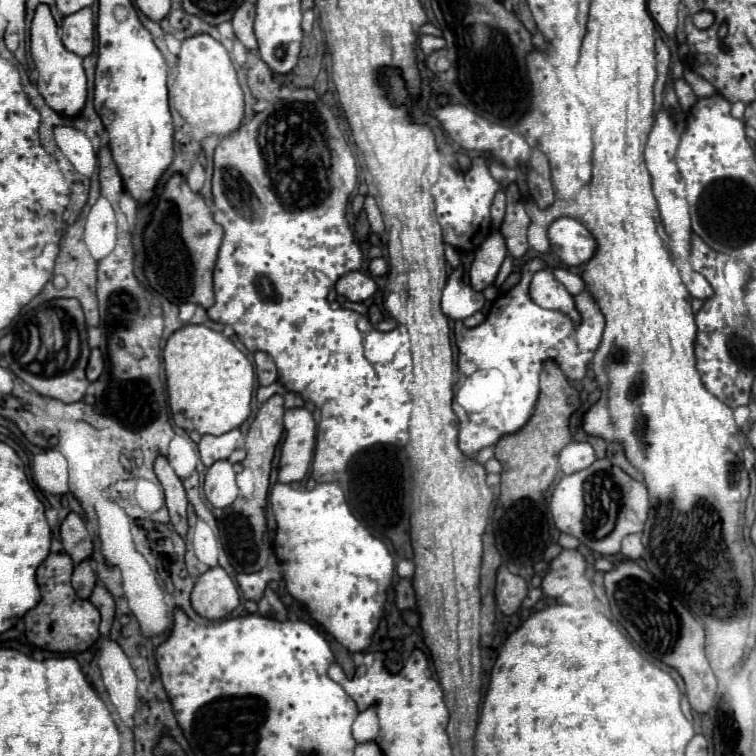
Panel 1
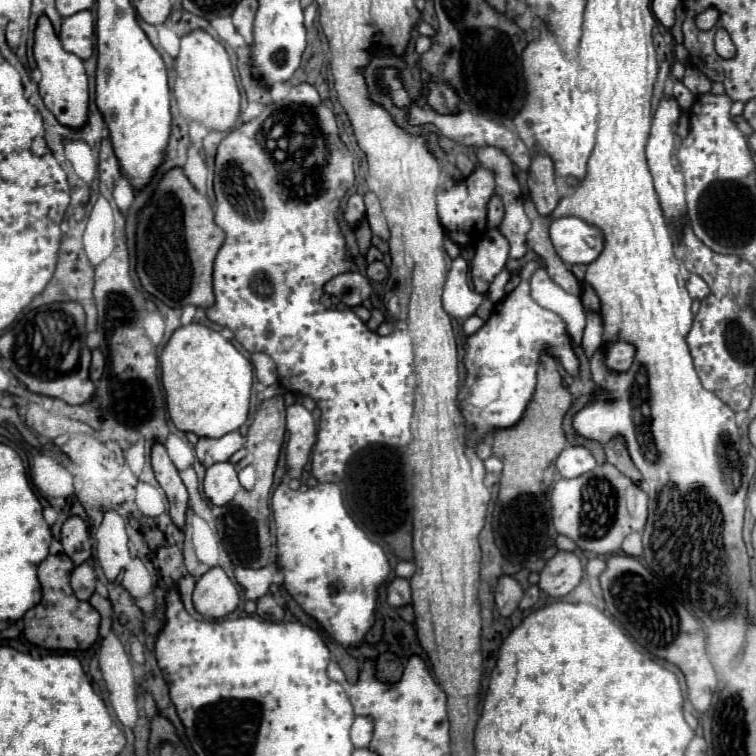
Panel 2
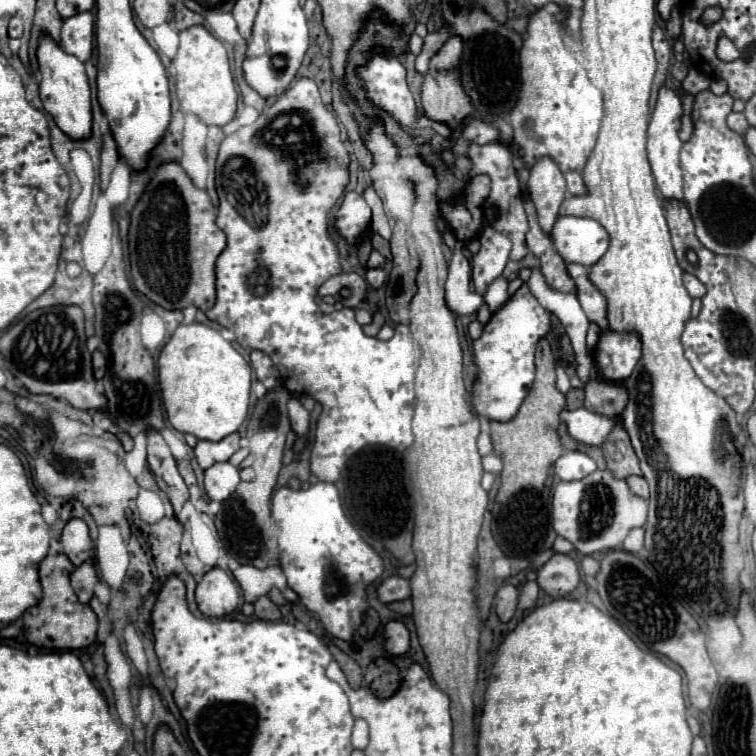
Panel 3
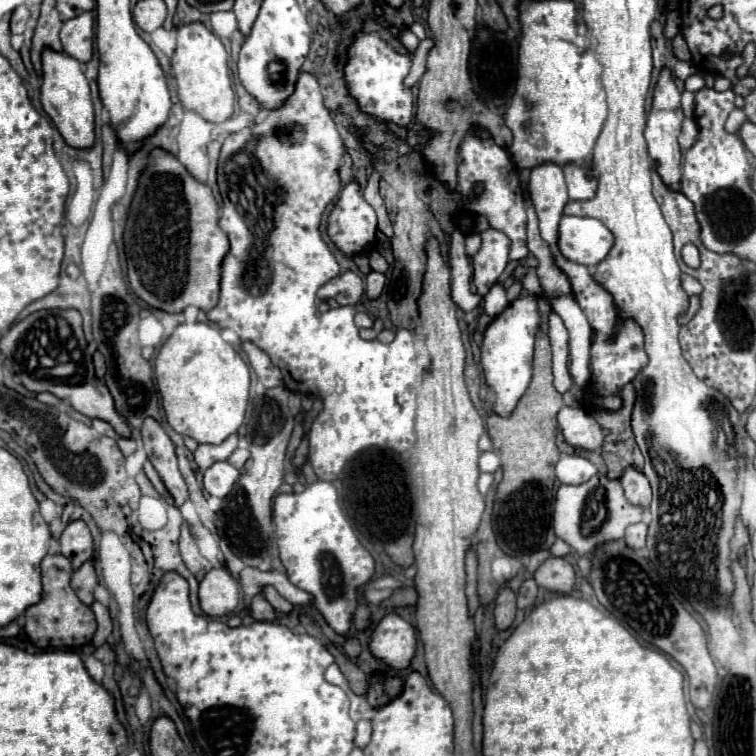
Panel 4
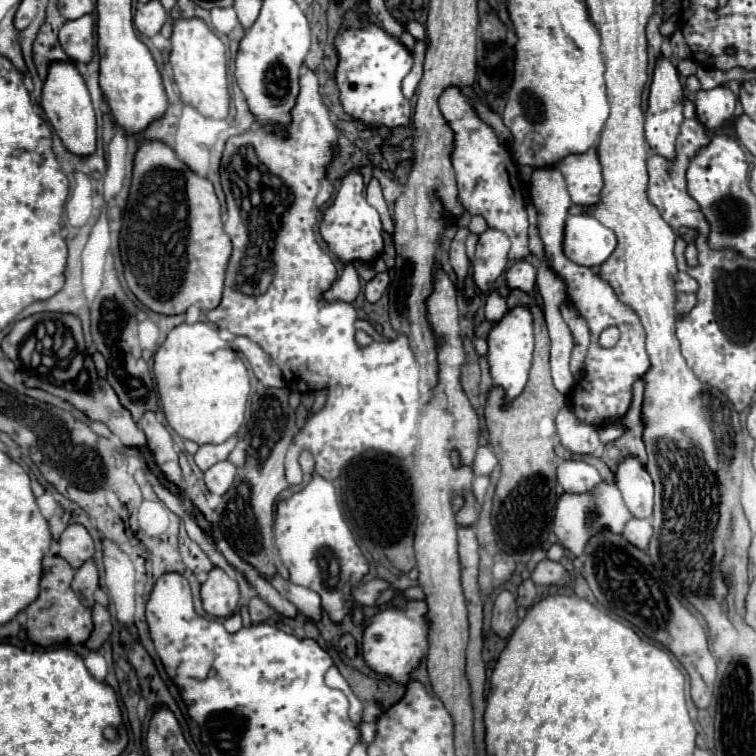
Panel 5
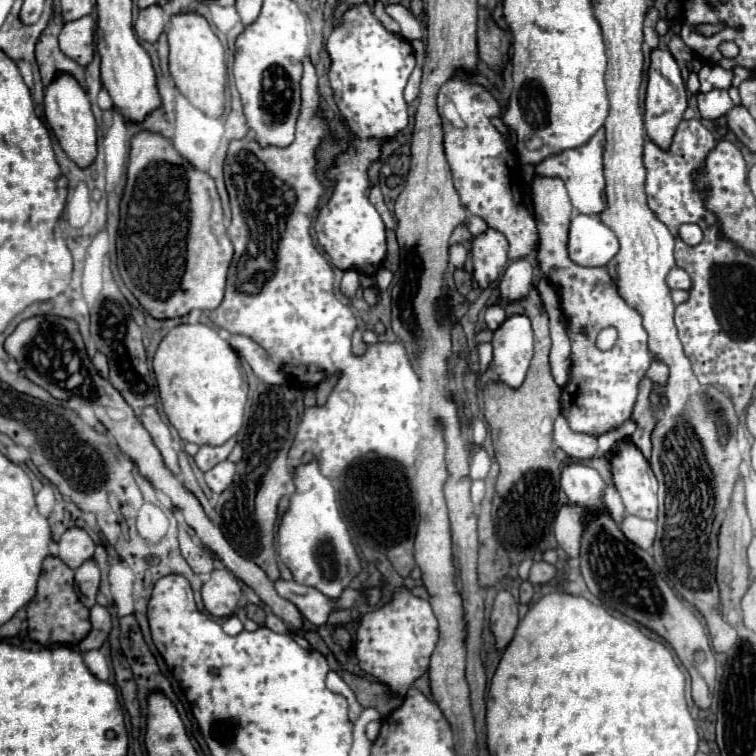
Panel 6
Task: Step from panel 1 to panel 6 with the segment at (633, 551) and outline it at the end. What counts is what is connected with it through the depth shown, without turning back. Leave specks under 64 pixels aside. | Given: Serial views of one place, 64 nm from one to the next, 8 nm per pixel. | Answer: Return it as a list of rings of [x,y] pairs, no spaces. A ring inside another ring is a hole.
[[[624,516],[624,520],[620,522],[620,530],[624,532],[624,536],[628,536],[628,540],[632,540],[636,546],[648,550],[654,544],[656,538],[656,522],[654,520],[644,520],[638,516]]]

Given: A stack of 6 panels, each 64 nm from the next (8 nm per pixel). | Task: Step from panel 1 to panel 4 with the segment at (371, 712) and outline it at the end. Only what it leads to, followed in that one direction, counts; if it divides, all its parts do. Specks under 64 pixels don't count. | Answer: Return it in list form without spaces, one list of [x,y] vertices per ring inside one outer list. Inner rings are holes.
[[[364,721],[358,724],[358,726],[356,726],[356,740],[354,740],[354,744],[360,746],[360,748],[364,748],[364,746],[370,742],[370,738],[372,738],[371,723],[369,721]]]

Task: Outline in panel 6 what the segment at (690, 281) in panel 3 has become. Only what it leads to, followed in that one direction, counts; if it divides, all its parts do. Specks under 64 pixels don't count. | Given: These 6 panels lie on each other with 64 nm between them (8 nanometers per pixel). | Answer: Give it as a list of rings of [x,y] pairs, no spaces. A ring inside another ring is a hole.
[[[678,266],[670,270],[666,282],[668,282],[670,288],[680,288],[680,290],[688,290],[690,288],[690,276],[682,268],[678,268]]]

